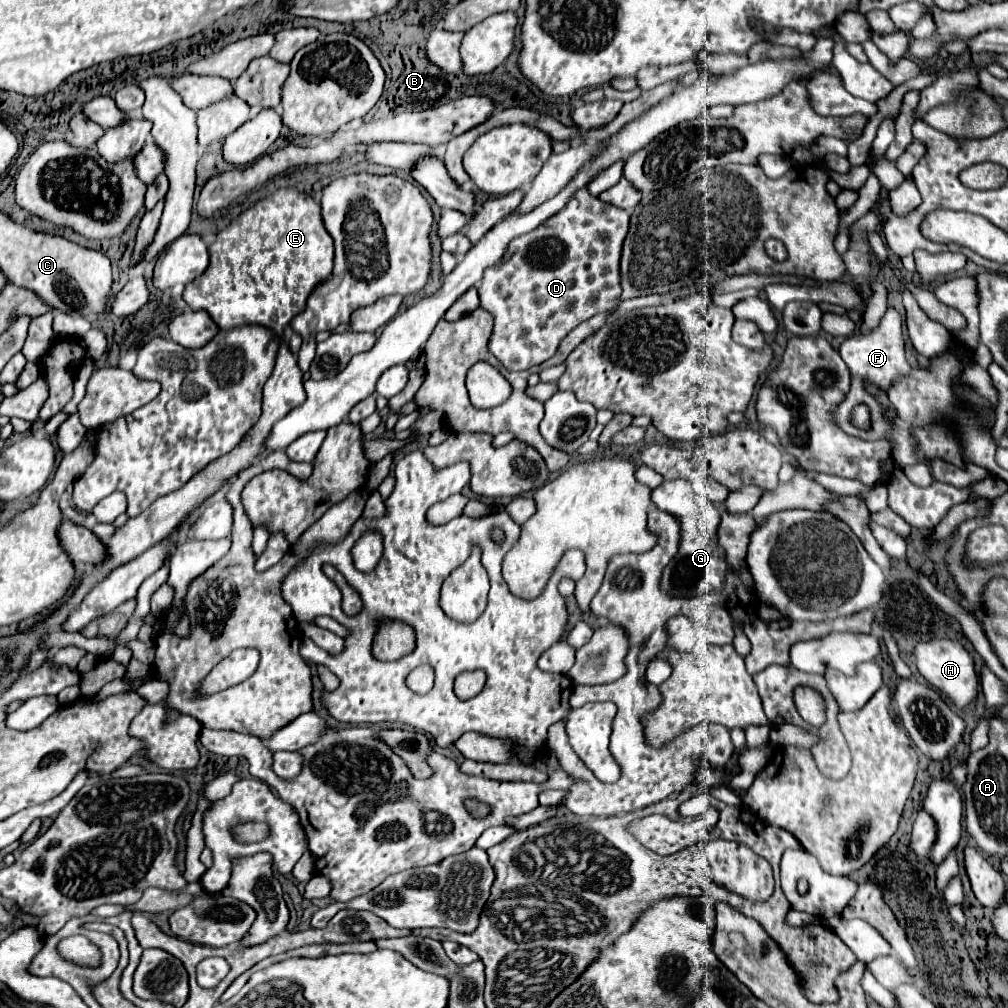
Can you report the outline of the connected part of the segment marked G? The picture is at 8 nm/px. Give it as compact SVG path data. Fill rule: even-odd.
M683 479L663 481L657 489L651 491L651 499L661 511L671 513L681 527L679 553L661 573L661 583L659 583L661 591L665 591L669 597L693 597L693 595L719 591L725 585L725 577L727 577L725 551L717 539L717 527L721 521L719 509L709 499L697 497L689 481Z

